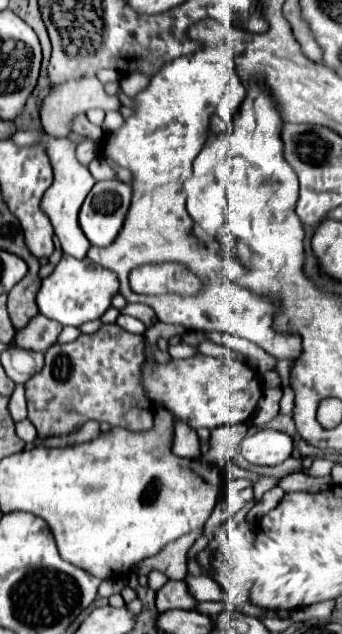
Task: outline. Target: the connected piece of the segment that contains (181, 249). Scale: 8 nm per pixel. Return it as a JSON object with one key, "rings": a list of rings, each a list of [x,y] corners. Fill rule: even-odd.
{"rings":[[[227,45],[205,47],[165,63],[161,71],[151,77],[147,89],[133,97],[133,115],[127,117],[117,131],[109,133],[103,147],[115,165],[133,173],[133,203],[115,243],[103,249],[91,247],[87,259],[113,271],[119,279],[119,293],[129,303],[149,305],[163,323],[181,325],[199,333],[229,333],[259,345],[275,359],[297,359],[301,355],[301,337],[275,329],[279,303],[267,295],[243,289],[237,279],[245,275],[245,267],[231,257],[221,241],[211,247],[199,241],[191,233],[193,225],[189,225],[189,213],[185,209],[181,185],[191,177],[191,165],[207,141],[209,119],[225,93],[229,69],[233,69],[233,51]],[[167,261],[183,263],[201,277],[207,275],[211,285],[207,285],[205,293],[193,297],[193,303],[175,303],[175,295],[149,297],[131,291],[127,281],[131,269],[145,263]]]}

